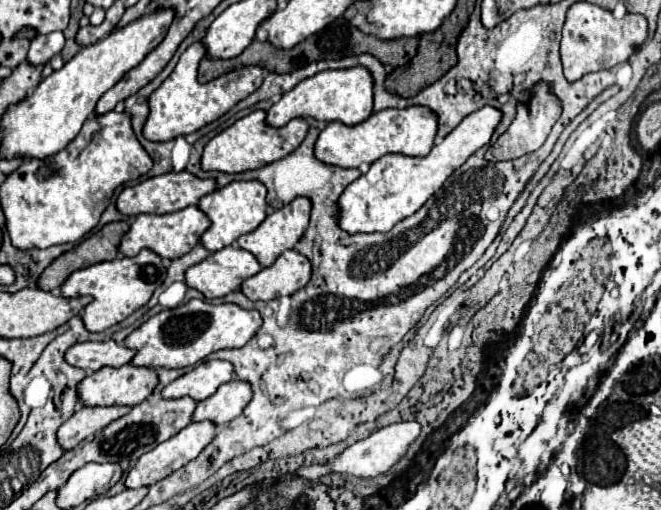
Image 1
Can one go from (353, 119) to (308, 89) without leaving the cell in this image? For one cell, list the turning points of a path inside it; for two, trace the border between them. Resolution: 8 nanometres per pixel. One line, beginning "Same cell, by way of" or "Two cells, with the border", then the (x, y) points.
Same cell, by way of (327, 111)

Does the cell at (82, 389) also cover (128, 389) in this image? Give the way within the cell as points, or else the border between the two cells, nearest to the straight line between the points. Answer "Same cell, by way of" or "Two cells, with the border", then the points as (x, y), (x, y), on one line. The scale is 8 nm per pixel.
Same cell, by way of (105, 384)

